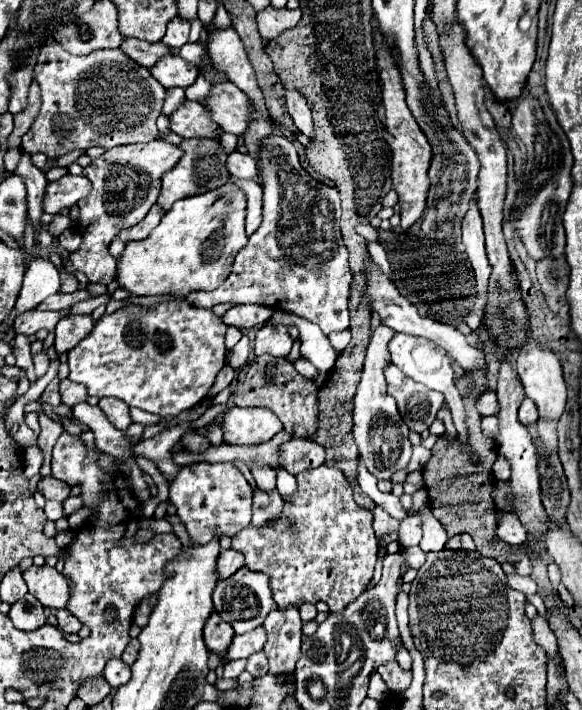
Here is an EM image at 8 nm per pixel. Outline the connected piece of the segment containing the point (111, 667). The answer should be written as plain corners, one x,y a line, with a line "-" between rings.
112,658
104,668
104,678
112,688
118,688
130,680
130,666
124,664
120,658

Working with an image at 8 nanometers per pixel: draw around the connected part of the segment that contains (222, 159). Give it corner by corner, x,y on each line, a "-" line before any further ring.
220,138
182,140
180,150
184,152
184,156
178,160
176,168
172,168
172,172
166,172
162,176
162,192
158,196
158,204
164,210
172,208
172,204
176,200
182,200
182,198
188,198
188,196
196,196
196,194
204,194
204,192
210,192
214,188
220,188
230,178
230,172
228,172
228,166
226,166
228,154
224,152
224,146
220,144

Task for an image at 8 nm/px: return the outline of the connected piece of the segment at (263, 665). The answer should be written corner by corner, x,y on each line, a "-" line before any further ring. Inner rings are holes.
258,652
258,654
254,654
254,656
248,658
248,672
252,676
256,676
256,678
258,676
264,676
268,672
268,660
266,660
266,654
264,652

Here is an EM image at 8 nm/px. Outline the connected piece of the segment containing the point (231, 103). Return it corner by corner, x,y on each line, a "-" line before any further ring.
232,82
212,84
208,98
204,100
206,110
212,120
226,132
242,136
250,122
250,104
248,96
234,86

